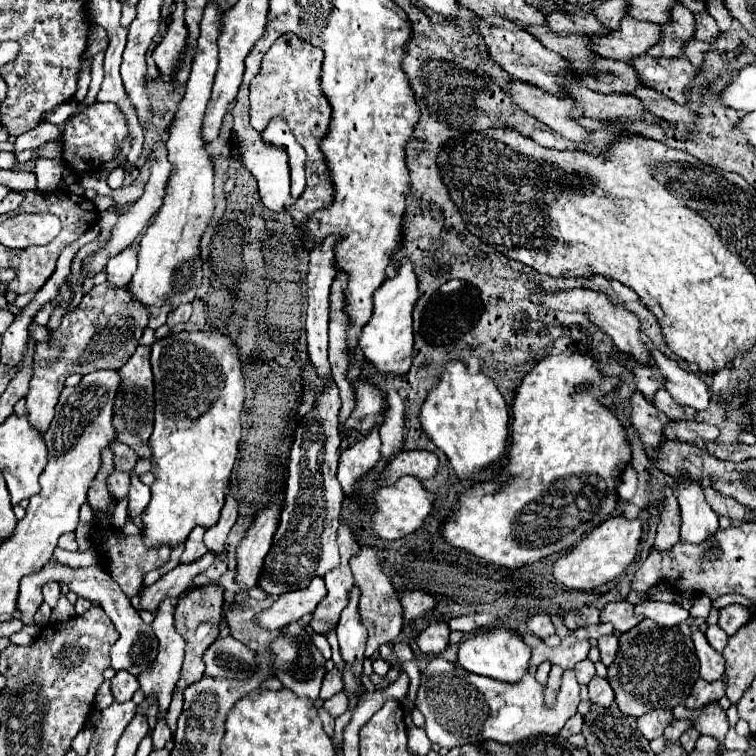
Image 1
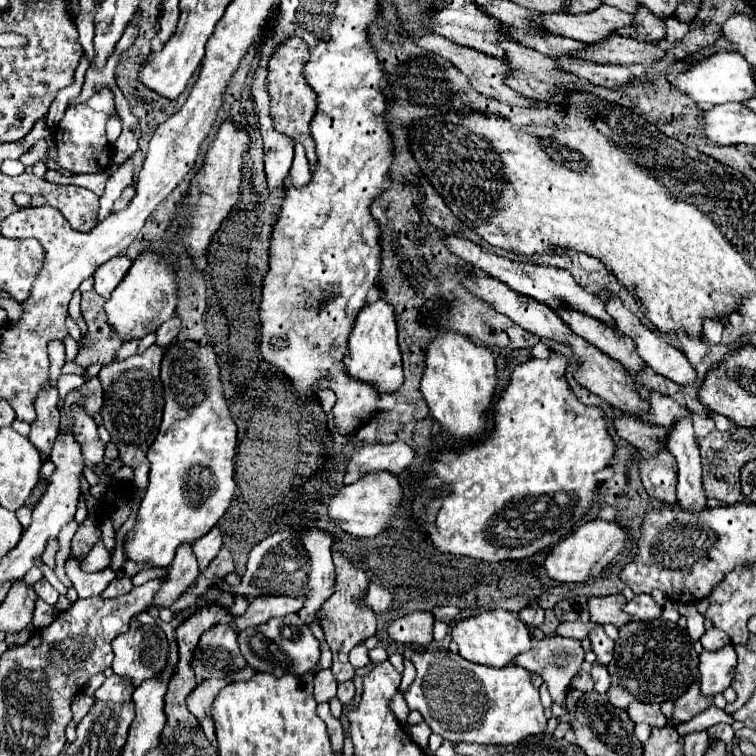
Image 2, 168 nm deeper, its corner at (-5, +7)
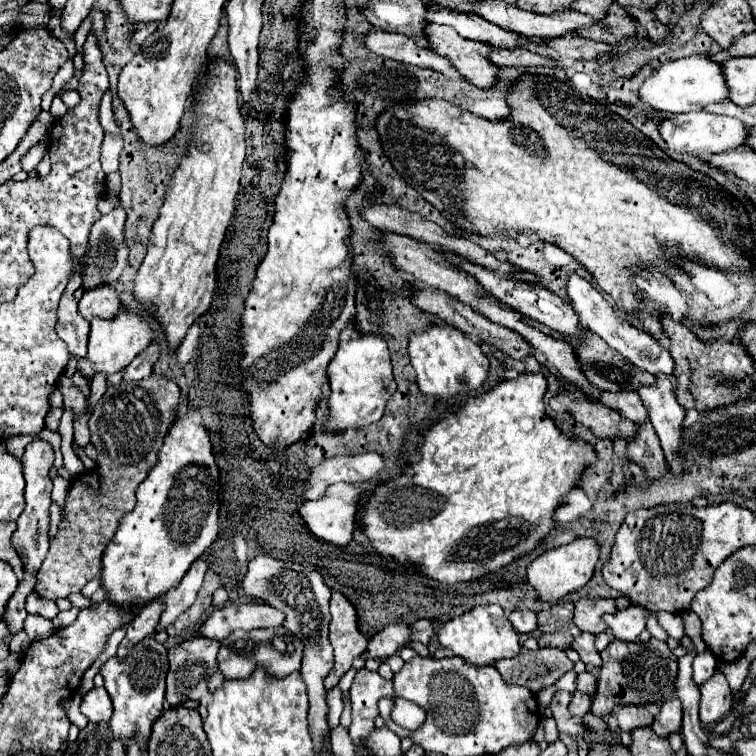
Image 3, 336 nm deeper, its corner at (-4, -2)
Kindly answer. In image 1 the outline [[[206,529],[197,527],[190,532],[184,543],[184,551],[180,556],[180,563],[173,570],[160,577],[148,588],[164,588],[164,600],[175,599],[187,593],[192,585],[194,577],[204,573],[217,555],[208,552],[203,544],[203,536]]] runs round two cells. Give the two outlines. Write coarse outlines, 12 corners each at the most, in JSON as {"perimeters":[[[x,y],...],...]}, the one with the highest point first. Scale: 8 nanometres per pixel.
{"perimeters":[[[197,527],[184,543],[179,564],[191,564],[208,552],[206,529]],[[207,552],[179,564],[148,588],[164,588],[164,600],[190,590],[217,555]]]}

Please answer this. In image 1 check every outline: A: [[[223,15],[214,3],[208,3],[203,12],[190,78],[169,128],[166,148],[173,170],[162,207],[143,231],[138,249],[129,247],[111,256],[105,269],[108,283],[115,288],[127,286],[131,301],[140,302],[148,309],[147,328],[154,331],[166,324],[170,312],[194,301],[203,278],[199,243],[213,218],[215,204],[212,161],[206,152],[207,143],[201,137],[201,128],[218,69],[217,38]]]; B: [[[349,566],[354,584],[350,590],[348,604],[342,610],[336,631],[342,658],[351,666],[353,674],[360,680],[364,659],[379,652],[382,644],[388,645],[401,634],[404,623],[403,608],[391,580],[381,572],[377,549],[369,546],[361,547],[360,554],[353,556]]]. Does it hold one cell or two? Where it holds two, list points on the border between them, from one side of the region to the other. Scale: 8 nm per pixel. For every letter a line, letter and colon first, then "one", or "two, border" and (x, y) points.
A: two, border (137, 250), (135, 270), (127, 285)
B: two, border (353, 587), (359, 591), (357, 611), (367, 633), (363, 651), (365, 657)

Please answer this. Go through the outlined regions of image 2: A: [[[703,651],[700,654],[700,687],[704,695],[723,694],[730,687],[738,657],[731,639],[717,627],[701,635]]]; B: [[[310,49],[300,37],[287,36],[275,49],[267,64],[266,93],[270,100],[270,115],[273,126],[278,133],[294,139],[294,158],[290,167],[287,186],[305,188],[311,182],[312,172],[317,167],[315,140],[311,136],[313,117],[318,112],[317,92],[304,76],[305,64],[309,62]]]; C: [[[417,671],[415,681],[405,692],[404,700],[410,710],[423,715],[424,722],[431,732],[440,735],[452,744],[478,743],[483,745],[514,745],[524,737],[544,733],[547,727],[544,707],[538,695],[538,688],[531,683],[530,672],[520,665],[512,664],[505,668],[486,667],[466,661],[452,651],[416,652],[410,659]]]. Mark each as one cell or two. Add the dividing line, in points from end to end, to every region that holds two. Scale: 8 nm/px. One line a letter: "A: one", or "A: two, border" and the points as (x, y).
A: two, border (731, 646), (726, 645), (714, 650), (704, 650)
B: two, border (295, 142), (299, 142), (302, 145), (308, 166), (312, 171)
C: one

